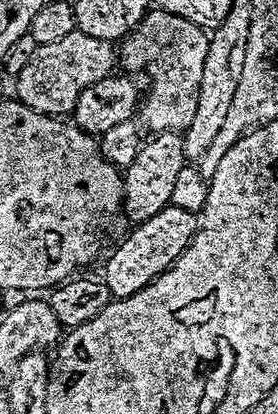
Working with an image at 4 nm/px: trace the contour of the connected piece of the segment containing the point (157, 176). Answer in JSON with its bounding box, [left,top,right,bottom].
[121,130,187,224]

